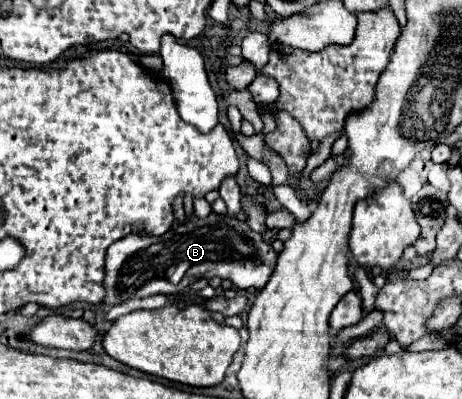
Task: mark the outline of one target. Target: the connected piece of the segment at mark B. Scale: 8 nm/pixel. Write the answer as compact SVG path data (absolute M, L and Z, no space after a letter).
M209 214L207 218L193 218L159 238L129 234L123 240L117 240L107 250L105 258L105 304L115 306L129 298L145 298L153 294L175 296L185 292L199 278L213 276L231 280L241 290L261 290L273 274L273 268L277 266L275 262L277 252L261 234L231 216Z

